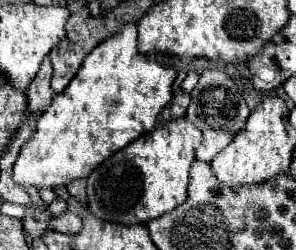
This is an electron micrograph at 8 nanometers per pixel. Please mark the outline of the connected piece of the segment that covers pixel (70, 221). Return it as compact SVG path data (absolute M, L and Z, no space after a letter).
M67 212L59 218L53 218L53 230L59 230L63 234L79 234L83 228L81 228L81 218L73 212Z

